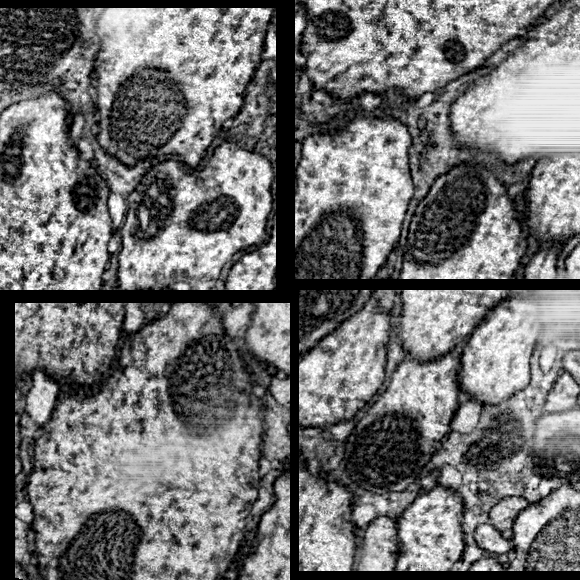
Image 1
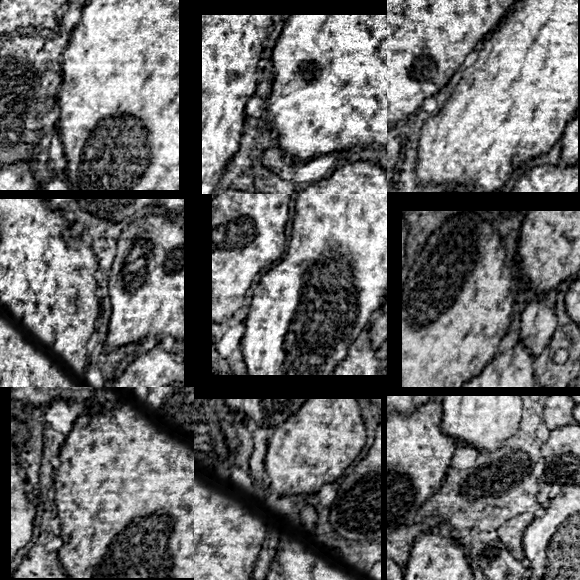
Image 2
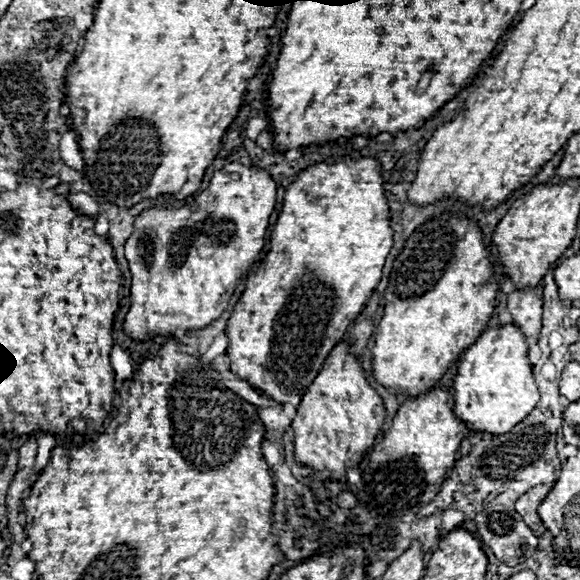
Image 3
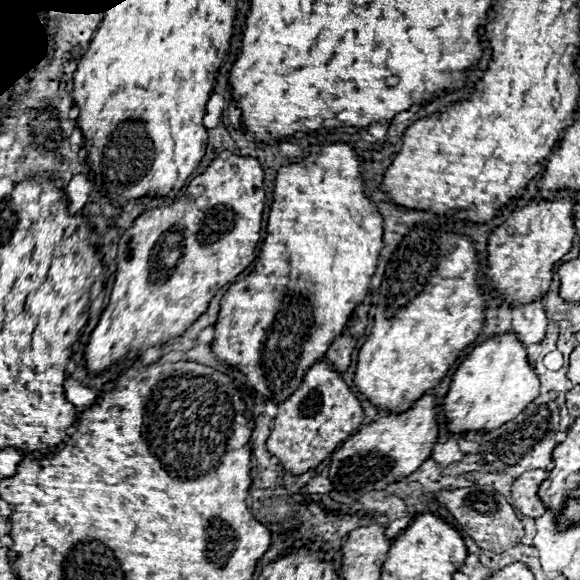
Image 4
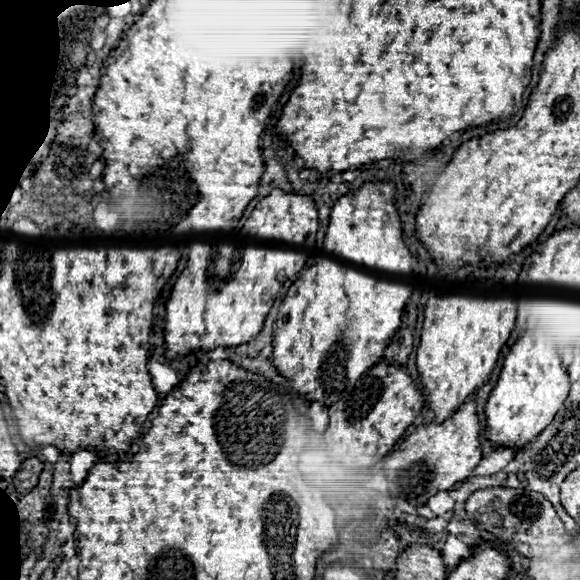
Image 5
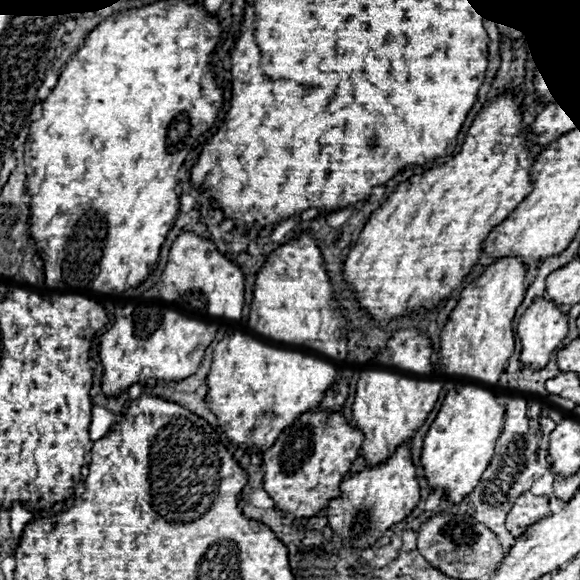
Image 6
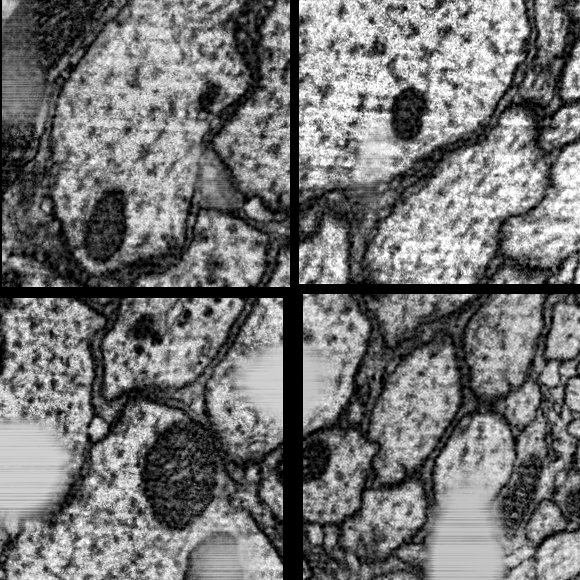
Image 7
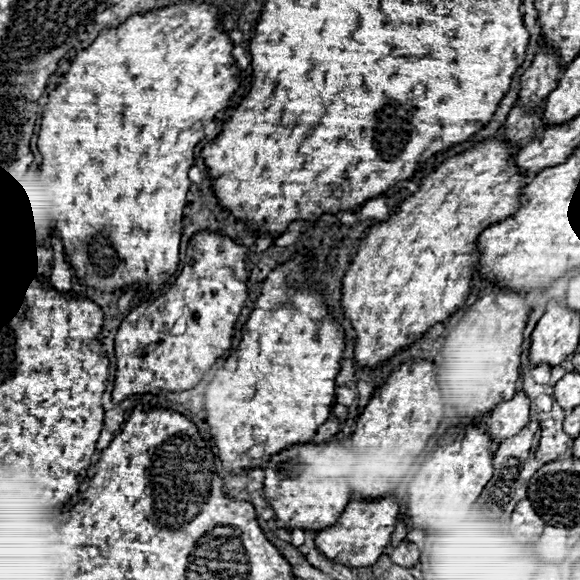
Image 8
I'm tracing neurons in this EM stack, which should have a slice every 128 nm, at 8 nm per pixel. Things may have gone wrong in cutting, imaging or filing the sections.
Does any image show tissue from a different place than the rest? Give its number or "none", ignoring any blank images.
none

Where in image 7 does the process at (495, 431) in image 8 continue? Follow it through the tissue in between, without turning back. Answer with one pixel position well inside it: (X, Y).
(521, 407)

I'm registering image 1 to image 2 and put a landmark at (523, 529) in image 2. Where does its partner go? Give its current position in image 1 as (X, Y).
(514, 510)

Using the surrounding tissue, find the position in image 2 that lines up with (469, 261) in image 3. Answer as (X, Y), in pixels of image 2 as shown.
(477, 294)

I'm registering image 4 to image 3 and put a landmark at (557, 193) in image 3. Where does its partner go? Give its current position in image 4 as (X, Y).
(557, 189)

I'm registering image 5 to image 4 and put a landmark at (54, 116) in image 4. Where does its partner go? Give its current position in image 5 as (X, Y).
(78, 128)

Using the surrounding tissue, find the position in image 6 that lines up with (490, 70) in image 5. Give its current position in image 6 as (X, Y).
(432, 95)

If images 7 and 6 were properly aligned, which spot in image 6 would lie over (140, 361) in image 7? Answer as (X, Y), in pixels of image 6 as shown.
(136, 363)

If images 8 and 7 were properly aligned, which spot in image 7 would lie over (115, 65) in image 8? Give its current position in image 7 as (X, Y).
(120, 64)

